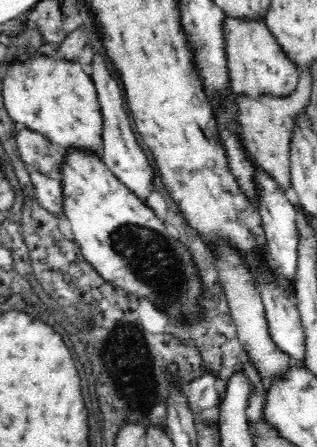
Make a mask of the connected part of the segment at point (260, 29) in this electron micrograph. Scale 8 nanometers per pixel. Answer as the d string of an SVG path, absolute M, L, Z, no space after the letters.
M224 17L224 38L228 74L232 90L237 95L271 95L272 97L288 97L298 85L299 69L290 61L264 19L234 19Z

